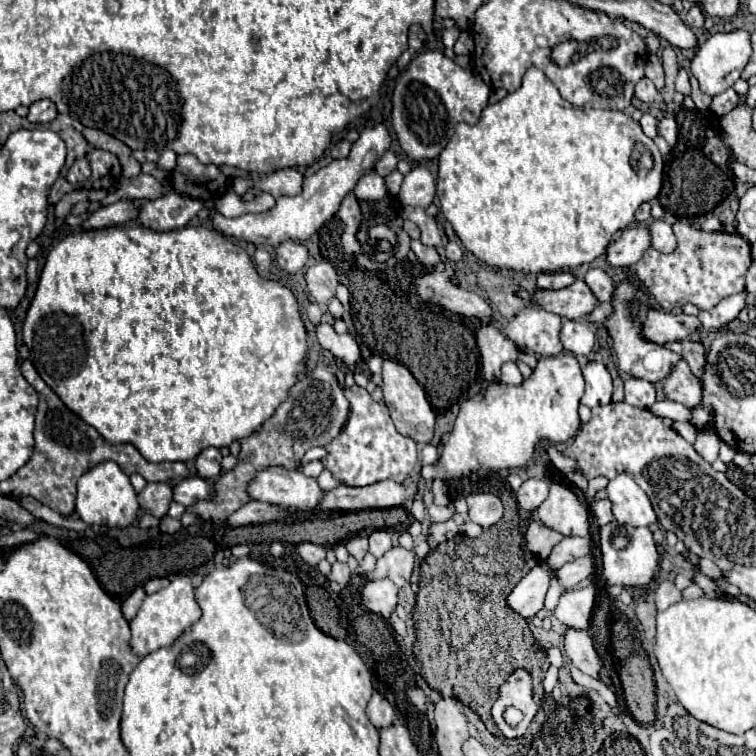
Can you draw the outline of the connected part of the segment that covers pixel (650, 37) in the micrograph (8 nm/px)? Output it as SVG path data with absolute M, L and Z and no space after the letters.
M621 19L627 27L631 27L631 29L635 29L643 39L645 39L645 43L647 43L647 47L649 47L649 51L651 53L657 53L657 49L659 49L659 37L655 35L655 33L651 33L651 31L647 31L647 29L643 29L641 25L637 25L637 23L631 23L631 21L627 21L627 19Z

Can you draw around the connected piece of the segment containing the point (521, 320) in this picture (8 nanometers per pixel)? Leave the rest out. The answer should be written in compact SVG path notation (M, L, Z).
M527 307L505 325L505 335L519 347L549 357L563 351L563 345L559 341L559 329L559 315L541 311L539 307Z

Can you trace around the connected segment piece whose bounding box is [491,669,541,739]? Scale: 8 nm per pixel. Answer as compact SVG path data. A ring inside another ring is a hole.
M515 669L507 681L497 689L497 699L491 707L491 717L497 723L499 731L507 739L519 739L527 733L527 727L535 719L535 715L541 711L541 707L533 701L533 683L527 669ZM505 707L519 707L523 711L523 721L517 727L509 727L503 719Z

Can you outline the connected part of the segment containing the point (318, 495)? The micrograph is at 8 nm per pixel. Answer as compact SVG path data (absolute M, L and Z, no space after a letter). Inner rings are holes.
M269 467L261 473L257 473L257 477L249 485L251 499L275 503L275 505L287 505L287 507L293 507L297 511L315 509L319 505L319 501L323 501L323 493L325 491L319 489L319 483L315 477L307 477L301 471L287 471L283 467Z

